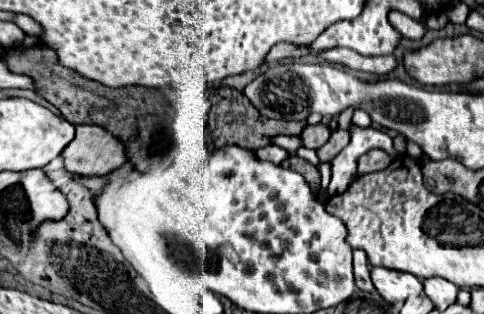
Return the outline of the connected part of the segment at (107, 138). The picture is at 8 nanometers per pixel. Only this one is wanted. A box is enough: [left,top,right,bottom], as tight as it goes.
[61,126,127,176]

